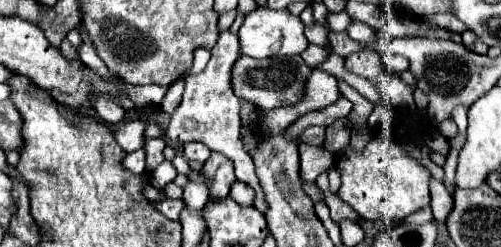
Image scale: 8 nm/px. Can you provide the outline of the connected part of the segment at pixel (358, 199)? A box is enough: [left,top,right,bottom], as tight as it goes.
[336,130,430,222]

